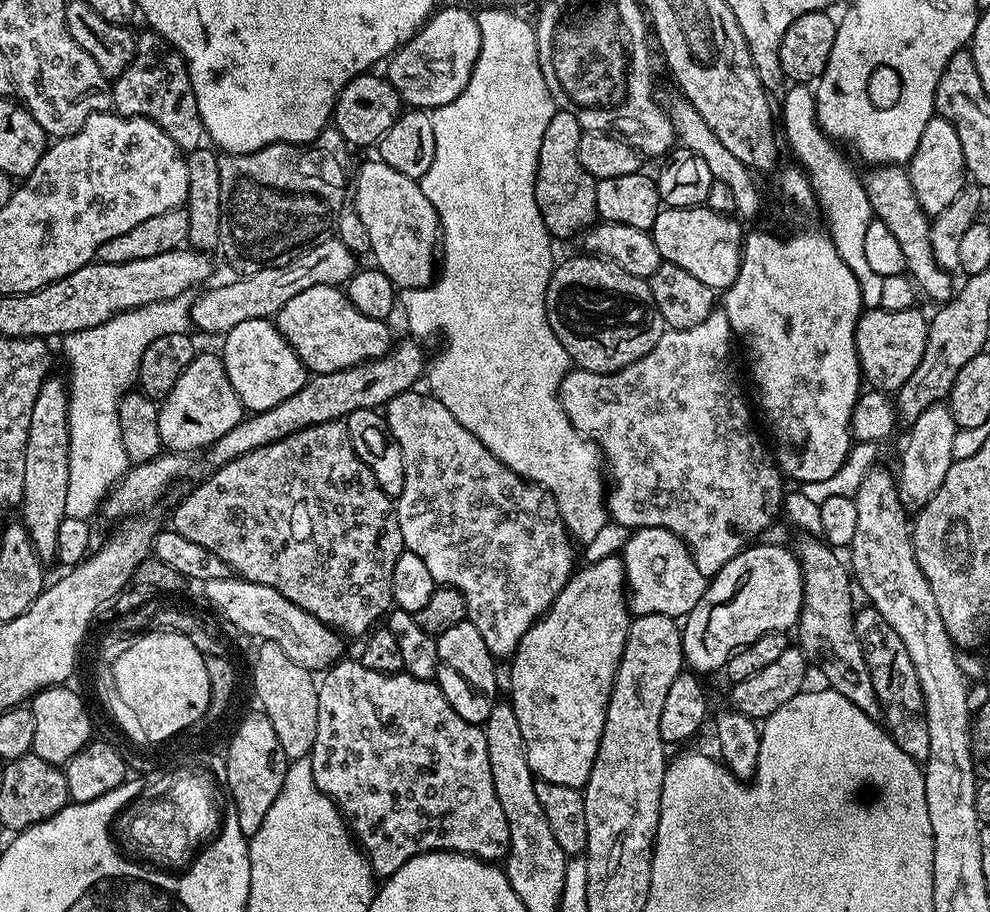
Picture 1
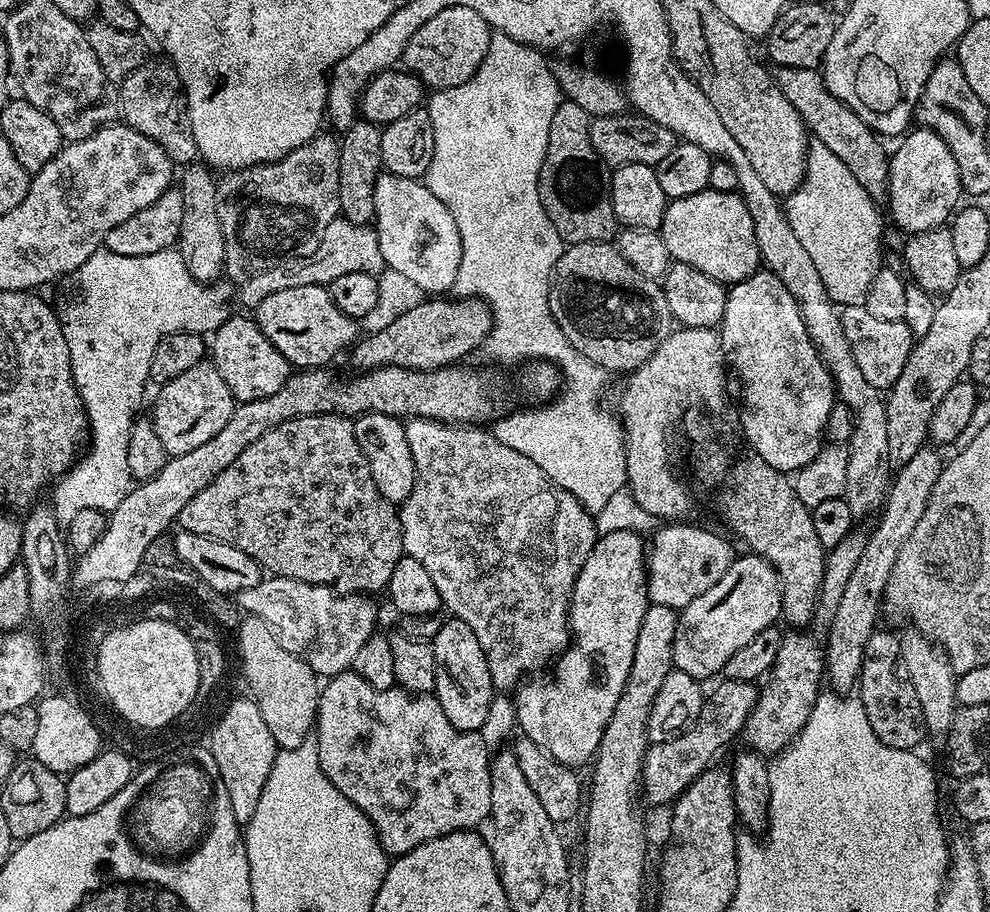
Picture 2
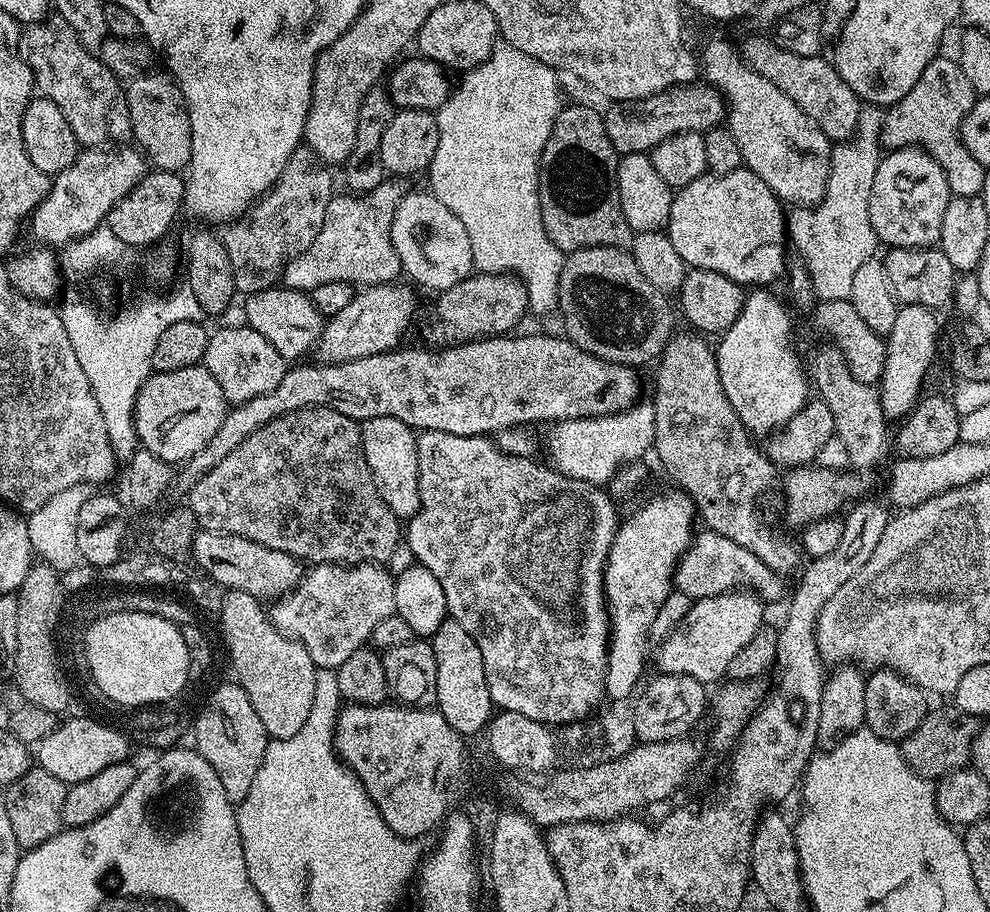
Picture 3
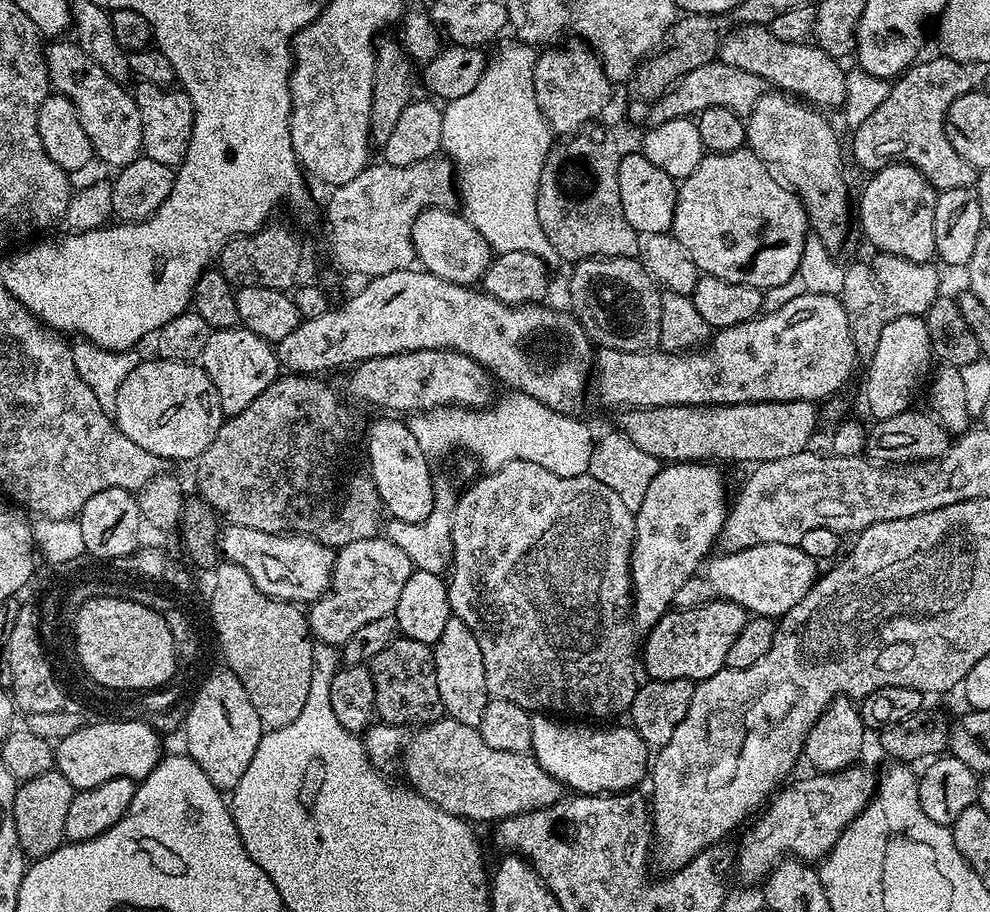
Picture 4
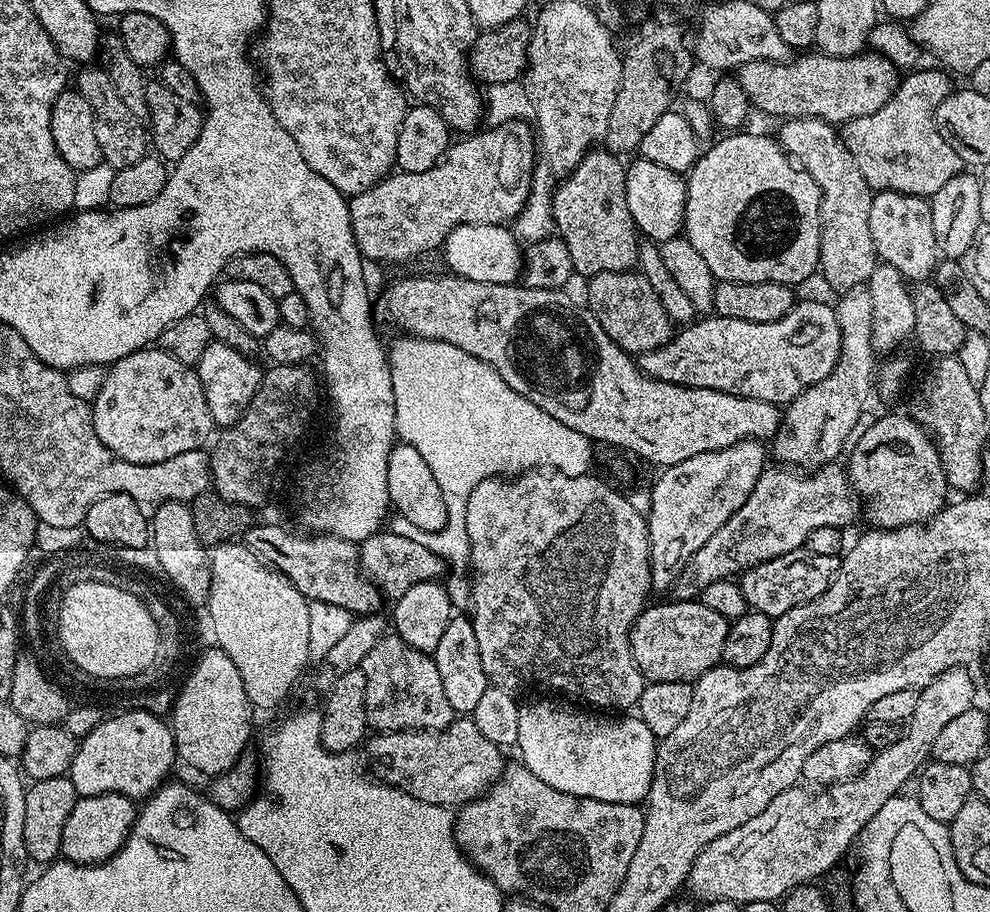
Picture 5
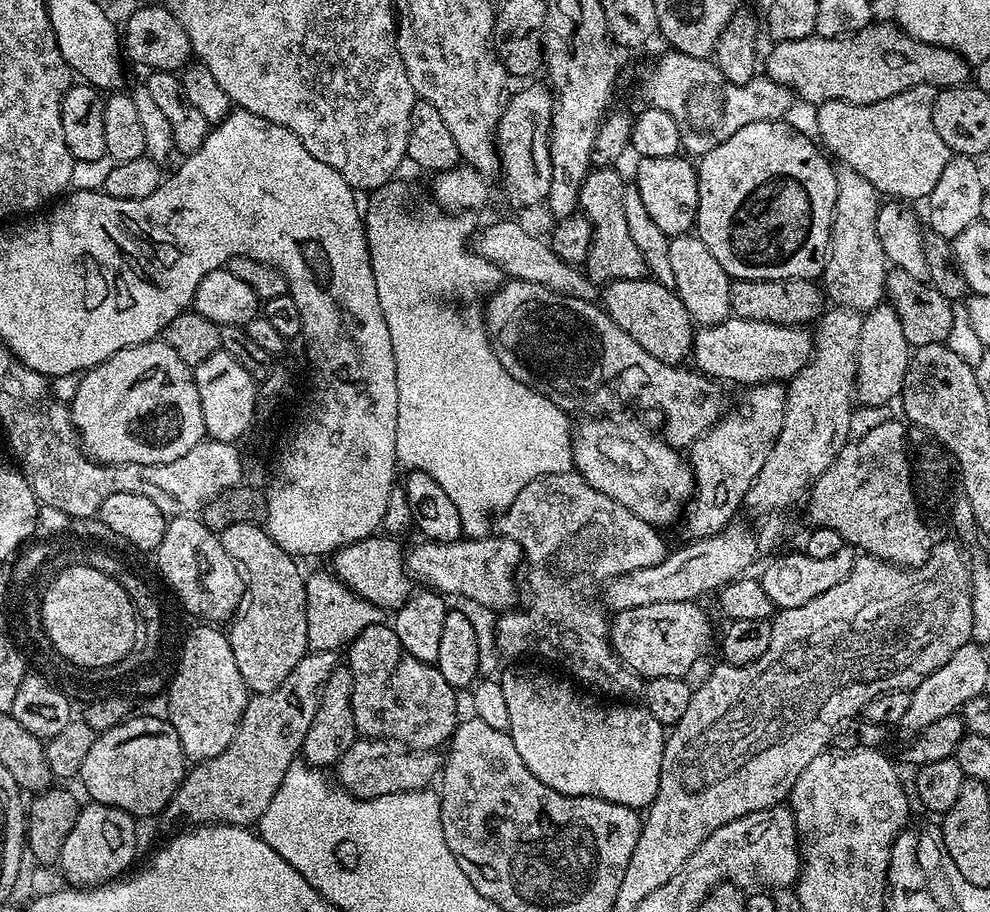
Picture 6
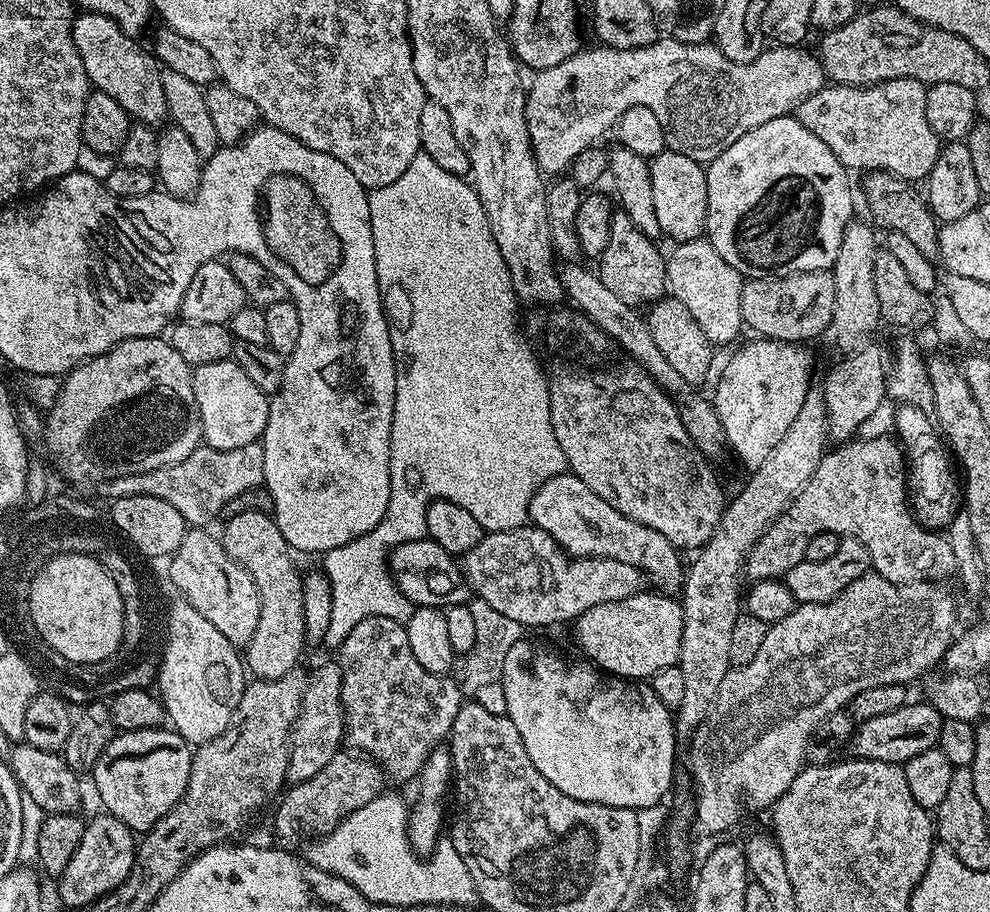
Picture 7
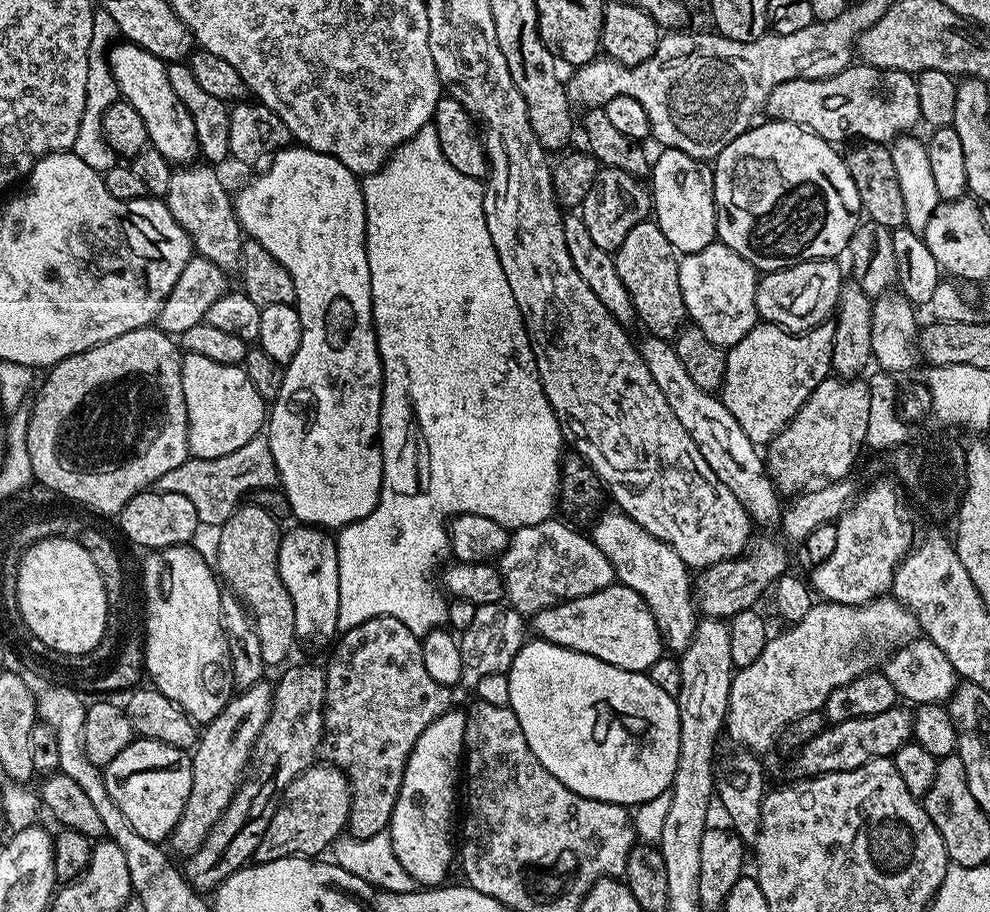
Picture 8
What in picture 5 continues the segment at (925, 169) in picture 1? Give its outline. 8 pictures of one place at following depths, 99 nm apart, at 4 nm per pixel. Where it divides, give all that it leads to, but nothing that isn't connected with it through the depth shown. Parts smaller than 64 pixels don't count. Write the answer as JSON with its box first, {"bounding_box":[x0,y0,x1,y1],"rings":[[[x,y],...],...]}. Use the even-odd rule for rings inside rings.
{"bounding_box":[870,192,938,282],"rings":[[[876,192],[870,202],[870,238],[874,238],[874,250],[883,263],[894,266],[909,282],[928,282],[933,279],[938,263],[934,242],[934,222],[931,203],[923,196],[911,196],[901,192]]]}

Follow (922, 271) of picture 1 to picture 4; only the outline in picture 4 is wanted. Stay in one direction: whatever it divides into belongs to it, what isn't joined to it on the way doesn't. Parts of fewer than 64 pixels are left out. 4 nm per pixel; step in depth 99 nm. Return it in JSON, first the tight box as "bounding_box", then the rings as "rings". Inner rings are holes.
{"bounding_box":[718,24,846,110],"rings":[[[741,24],[733,27],[728,35],[720,44],[720,54],[718,57],[726,66],[738,66],[738,70],[747,70],[750,74],[758,74],[758,78],[762,78],[765,85],[771,86],[773,89],[779,90],[784,94],[791,94],[793,97],[799,98],[801,101],[807,102],[809,105],[815,106],[820,110],[828,110],[824,108],[836,108],[836,110],[843,109],[844,99],[846,98],[846,72],[845,69],[840,69],[841,61],[835,56],[826,54],[821,48],[817,48],[815,43],[809,42],[806,44],[799,44],[798,42],[782,42],[782,38],[778,38],[772,33],[771,27],[763,24]]]}

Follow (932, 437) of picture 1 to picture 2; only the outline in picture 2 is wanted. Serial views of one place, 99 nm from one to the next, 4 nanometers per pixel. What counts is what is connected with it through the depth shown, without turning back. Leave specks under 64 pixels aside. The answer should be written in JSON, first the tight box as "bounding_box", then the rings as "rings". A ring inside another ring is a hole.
{"bounding_box":[826,446,942,694],"rings":[[[932,446],[921,448],[918,454],[914,454],[914,458],[910,458],[910,462],[906,462],[906,466],[899,468],[893,475],[879,513],[880,521],[876,529],[868,532],[862,558],[858,558],[858,566],[854,566],[854,574],[850,574],[850,582],[846,582],[842,602],[838,602],[838,610],[827,625],[826,680],[837,693],[848,694],[857,687],[864,647],[878,628],[876,614],[882,606],[884,587],[902,546],[906,546],[908,536],[914,534],[914,526],[922,522],[922,514],[926,514],[926,502],[930,502],[934,482],[938,482],[942,459],[935,451],[939,452]]]}

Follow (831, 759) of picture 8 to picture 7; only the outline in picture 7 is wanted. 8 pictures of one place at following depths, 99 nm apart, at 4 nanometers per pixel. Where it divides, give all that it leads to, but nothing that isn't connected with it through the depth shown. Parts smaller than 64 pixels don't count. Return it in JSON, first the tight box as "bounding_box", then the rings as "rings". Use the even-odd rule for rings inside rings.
{"bounding_box":[851,702,944,766],"rings":[[[909,702],[890,714],[878,714],[878,718],[859,721],[852,731],[851,755],[857,760],[877,760],[902,766],[914,758],[914,754],[922,754],[939,745],[944,721],[944,717],[932,704]]]}

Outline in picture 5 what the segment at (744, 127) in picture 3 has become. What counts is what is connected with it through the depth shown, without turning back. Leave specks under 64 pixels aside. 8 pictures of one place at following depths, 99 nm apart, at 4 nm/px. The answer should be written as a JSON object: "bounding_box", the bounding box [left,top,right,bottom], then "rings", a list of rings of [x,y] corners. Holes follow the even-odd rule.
{"bounding_box":[778,116,878,294],"rings":[[[793,116],[785,119],[780,128],[778,143],[793,161],[814,178],[820,187],[820,266],[819,275],[836,291],[843,294],[867,285],[868,279],[878,263],[874,250],[874,238],[870,238],[870,202],[874,190],[862,178],[862,170],[858,170],[858,162],[850,158],[850,150],[843,142],[841,133],[827,120],[819,120],[813,116]]]}

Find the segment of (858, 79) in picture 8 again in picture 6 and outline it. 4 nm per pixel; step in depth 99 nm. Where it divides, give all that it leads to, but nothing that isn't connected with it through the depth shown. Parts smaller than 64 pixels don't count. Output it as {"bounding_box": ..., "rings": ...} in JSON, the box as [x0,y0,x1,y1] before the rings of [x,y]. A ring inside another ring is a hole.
{"bounding_box":[815,84,950,201],"rings":[[[919,84],[873,104],[826,102],[815,109],[819,143],[829,157],[837,156],[843,167],[862,174],[881,197],[923,201],[934,190],[942,170],[946,170],[950,155],[946,142],[934,130],[936,94],[937,89]]]}

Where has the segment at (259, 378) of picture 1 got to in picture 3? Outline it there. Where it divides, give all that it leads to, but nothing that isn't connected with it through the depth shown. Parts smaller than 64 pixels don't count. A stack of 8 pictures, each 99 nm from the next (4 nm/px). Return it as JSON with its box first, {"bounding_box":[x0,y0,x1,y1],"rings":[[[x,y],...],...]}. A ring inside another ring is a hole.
{"bounding_box":[203,328,286,405],"rings":[[[220,328],[208,337],[203,367],[214,374],[214,382],[222,386],[222,394],[229,405],[250,402],[250,398],[258,398],[258,394],[270,394],[278,382],[282,382],[286,371],[286,361],[262,334],[253,328]]]}

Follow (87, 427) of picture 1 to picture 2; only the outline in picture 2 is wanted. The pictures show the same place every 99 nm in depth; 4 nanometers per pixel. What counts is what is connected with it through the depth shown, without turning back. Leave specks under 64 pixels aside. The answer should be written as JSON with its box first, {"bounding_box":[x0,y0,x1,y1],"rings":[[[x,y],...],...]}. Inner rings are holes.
{"bounding_box":[50,246,234,526],"rings":[[[102,246],[90,254],[82,266],[78,266],[78,270],[70,277],[70,283],[76,287],[77,296],[64,309],[61,307],[58,315],[66,346],[70,350],[72,381],[84,403],[84,413],[88,415],[90,443],[83,455],[54,484],[56,490],[50,499],[50,507],[64,526],[81,510],[111,514],[118,502],[122,502],[122,498],[132,491],[134,481],[130,474],[129,459],[126,458],[130,446],[130,426],[134,426],[138,419],[139,412],[136,411],[144,400],[144,387],[149,387],[150,362],[154,358],[154,350],[158,350],[158,342],[175,332],[215,332],[228,321],[228,303],[234,300],[233,281],[221,278],[211,284],[200,284],[192,277],[190,270],[186,270],[186,262],[175,247],[158,254],[126,258],[126,254],[114,254]]]}

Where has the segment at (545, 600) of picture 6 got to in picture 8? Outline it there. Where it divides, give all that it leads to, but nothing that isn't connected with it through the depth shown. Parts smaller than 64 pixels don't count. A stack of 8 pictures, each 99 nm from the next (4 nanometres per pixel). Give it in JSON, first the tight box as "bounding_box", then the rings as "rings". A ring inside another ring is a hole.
{"bounding_box":[590,510,698,654],"rings":[[[619,510],[611,511],[602,513],[597,518],[596,525],[590,529],[593,542],[598,546],[598,550],[602,550],[602,554],[606,554],[606,558],[610,558],[616,571],[617,581],[630,586],[630,590],[637,592],[647,602],[649,610],[652,611],[658,622],[658,630],[664,639],[665,649],[672,654],[684,652],[686,646],[690,646],[698,623],[698,609],[694,603],[694,580],[690,575],[688,565],[682,562],[682,558],[678,558],[678,554],[670,545],[654,538],[654,534],[650,534],[645,528],[638,526],[638,522],[634,522]]]}

